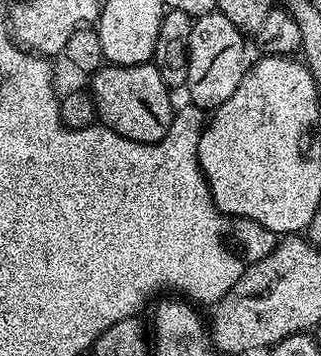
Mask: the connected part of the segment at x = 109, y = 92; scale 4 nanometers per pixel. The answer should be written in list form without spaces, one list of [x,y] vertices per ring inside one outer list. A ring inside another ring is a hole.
[[[152,64],[145,66],[103,65],[92,75],[92,93],[98,109],[101,125],[114,130],[130,144],[161,142],[168,132],[176,113],[176,105],[170,99],[171,87],[160,80],[160,72]]]

